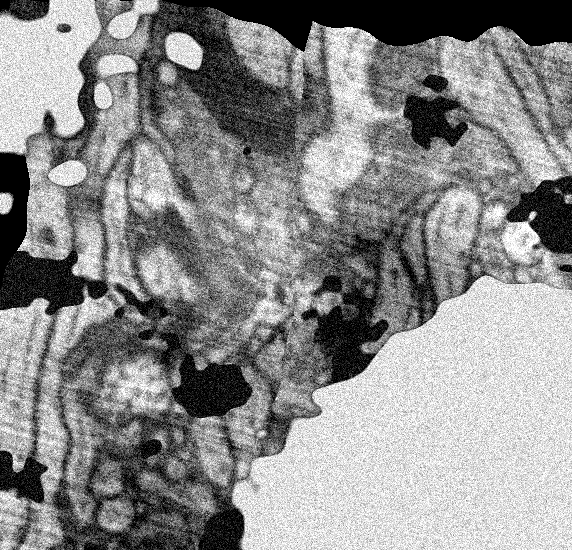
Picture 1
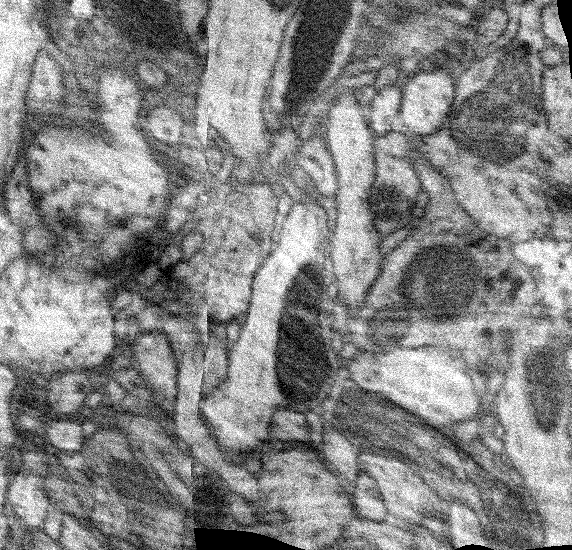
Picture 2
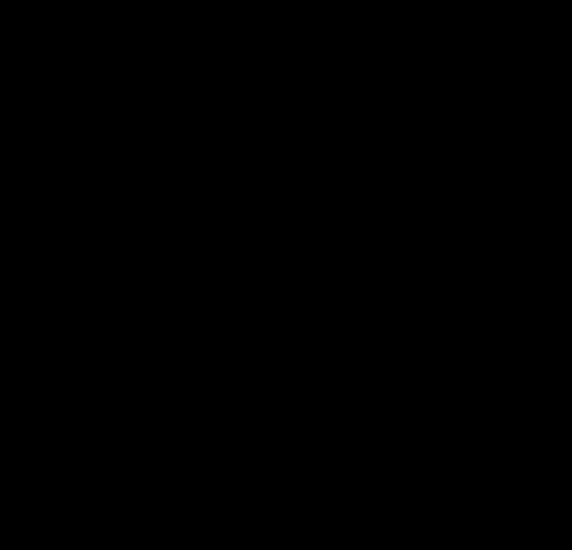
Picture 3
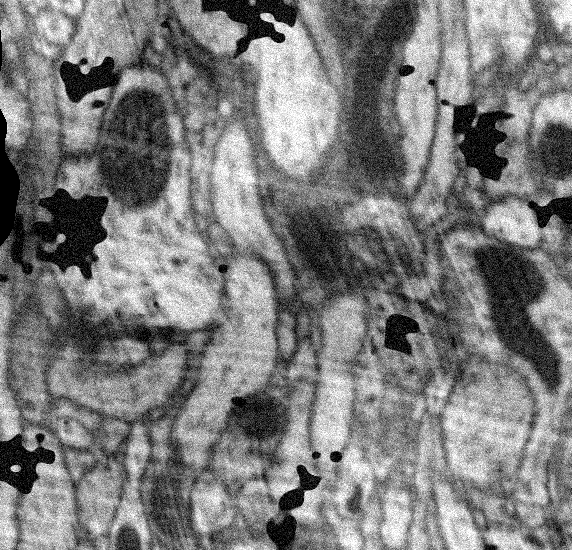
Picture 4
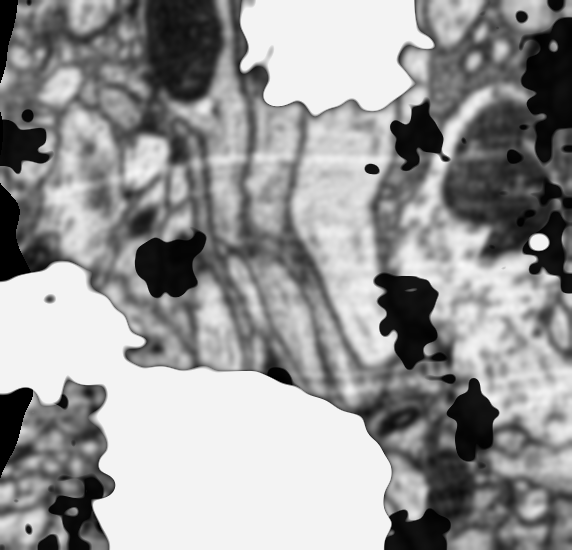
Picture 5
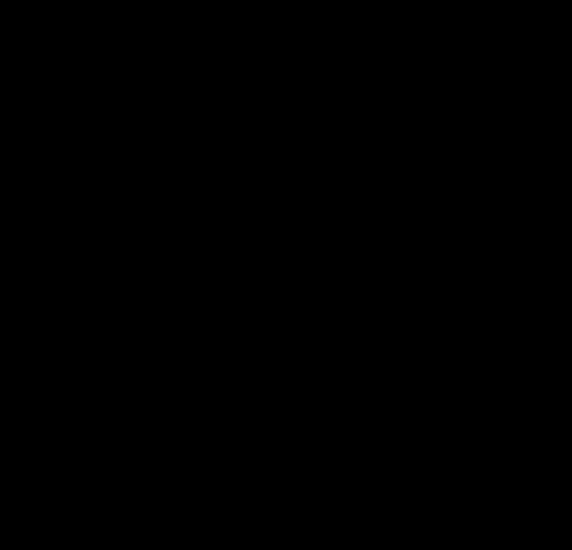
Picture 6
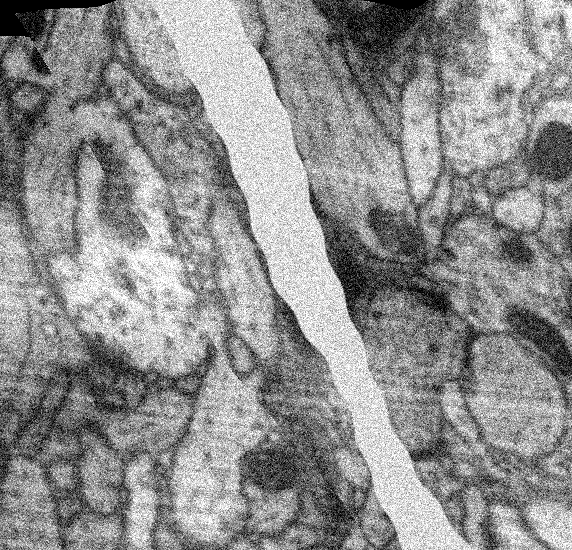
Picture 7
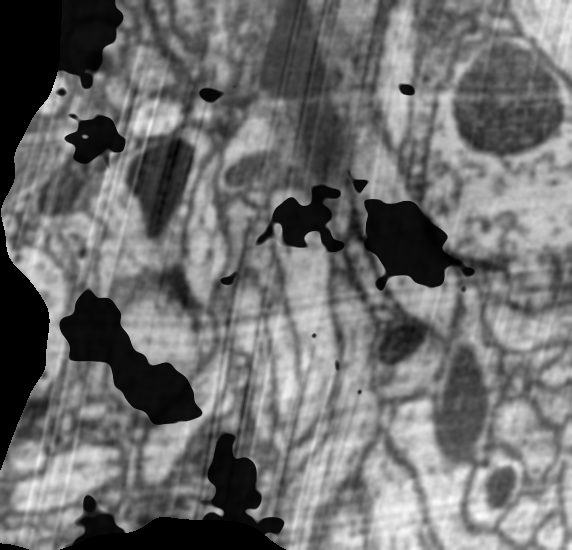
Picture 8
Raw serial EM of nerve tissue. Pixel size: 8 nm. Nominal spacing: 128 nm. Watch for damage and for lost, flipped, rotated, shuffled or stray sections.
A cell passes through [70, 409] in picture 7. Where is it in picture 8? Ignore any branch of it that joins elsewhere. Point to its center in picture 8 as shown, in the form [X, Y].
[514, 330]

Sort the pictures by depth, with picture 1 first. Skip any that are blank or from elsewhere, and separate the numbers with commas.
1, 2, 5, 8, 4, 7

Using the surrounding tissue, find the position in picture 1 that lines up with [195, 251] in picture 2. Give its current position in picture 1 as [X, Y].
[261, 355]

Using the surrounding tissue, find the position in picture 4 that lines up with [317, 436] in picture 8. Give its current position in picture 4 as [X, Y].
[321, 505]

